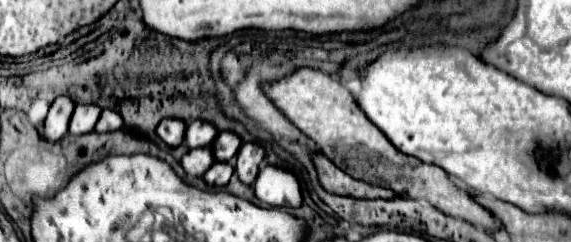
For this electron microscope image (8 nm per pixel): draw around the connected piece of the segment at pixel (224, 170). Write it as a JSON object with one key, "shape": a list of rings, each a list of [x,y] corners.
{"shape":[[[214,162],[210,166],[210,170],[204,174],[204,180],[210,186],[226,186],[230,182],[232,174],[234,174],[234,166],[232,164],[218,164],[218,162]]]}

